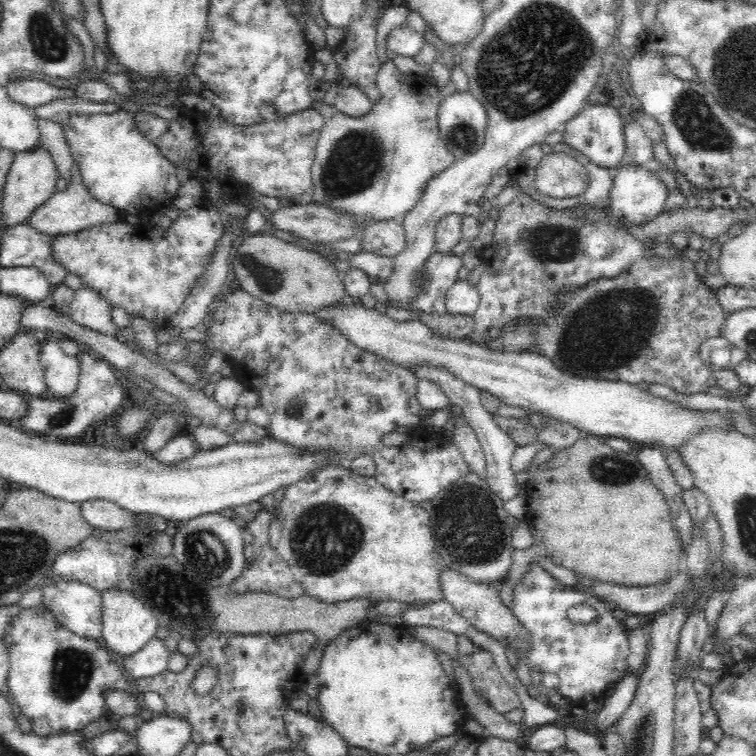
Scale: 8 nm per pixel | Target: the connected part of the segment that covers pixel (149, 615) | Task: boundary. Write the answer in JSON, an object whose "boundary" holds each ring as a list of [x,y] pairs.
{"boundary":[[[106,589],[101,591],[102,630],[100,641],[120,658],[136,654],[152,638],[156,637],[159,622],[143,601],[138,600],[130,591]]]}

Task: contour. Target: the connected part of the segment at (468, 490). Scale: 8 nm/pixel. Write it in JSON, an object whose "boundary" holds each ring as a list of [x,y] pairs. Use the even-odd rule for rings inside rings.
{"boundary":[[[469,472],[448,488],[444,488],[438,496],[421,504],[421,508],[428,511],[434,547],[448,569],[465,574],[472,582],[493,584],[507,576],[513,564],[512,553],[515,549],[511,543],[512,519],[504,510],[503,504],[489,488],[487,480],[474,472]]]}

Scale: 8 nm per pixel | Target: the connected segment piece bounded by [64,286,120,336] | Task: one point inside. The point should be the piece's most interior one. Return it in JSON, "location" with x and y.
{"location":[88,309]}

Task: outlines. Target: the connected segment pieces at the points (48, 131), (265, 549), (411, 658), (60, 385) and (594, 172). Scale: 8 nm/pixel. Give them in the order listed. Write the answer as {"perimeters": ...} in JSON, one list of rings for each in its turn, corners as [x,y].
{"perimeters":[[[[36,118],[36,122],[39,128],[42,147],[48,150],[60,176],[69,183],[71,181],[70,172],[72,172],[74,160],[64,136],[62,125],[50,119]]],[[[263,509],[258,512],[255,520],[245,524],[250,533],[254,535],[254,540],[250,543],[253,545],[255,555],[252,560],[248,561],[248,566],[246,566],[238,580],[229,585],[228,591],[232,591],[232,593],[236,591],[238,591],[238,593],[246,593],[248,591],[270,592],[291,599],[305,594],[302,585],[295,581],[288,564],[277,554],[277,549],[273,549],[270,546],[269,529],[273,519],[274,517]]],[[[364,620],[345,629],[327,643],[314,676],[318,685],[318,704],[325,721],[347,742],[377,755],[403,755],[438,738],[462,731],[468,710],[459,702],[452,683],[435,650],[430,645],[402,634],[398,628]]],[[[59,337],[40,343],[39,361],[43,366],[46,388],[53,397],[70,396],[79,381],[79,360],[60,349]]],[[[564,141],[554,143],[552,147],[553,152],[563,153],[573,157],[588,171],[589,181],[587,189],[582,194],[575,196],[571,203],[578,205],[586,203],[598,207],[606,207],[609,203],[609,192],[613,185],[613,180],[610,179],[608,169],[594,165],[594,163],[582,155],[582,153],[570,149],[570,146]]]]}

